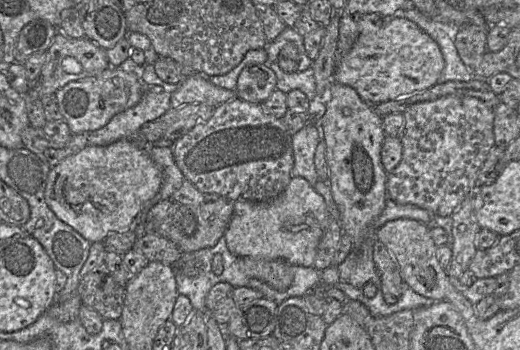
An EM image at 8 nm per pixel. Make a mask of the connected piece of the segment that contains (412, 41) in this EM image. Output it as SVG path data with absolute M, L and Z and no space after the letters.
M403 17L392 20L376 32L361 33L335 68L333 80L356 90L365 102L376 105L423 91L435 85L445 62L439 45L417 24Z

